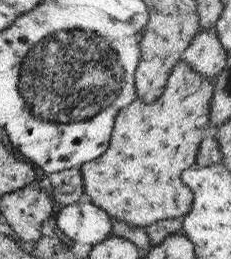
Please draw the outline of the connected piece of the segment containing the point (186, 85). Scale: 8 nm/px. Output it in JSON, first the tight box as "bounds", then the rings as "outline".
{"bounds":[79,61,215,228],"outline":[[[179,61],[172,68],[162,94],[154,102],[144,104],[140,100],[134,100],[130,106],[122,108],[114,119],[107,149],[98,158],[79,167],[83,198],[104,210],[111,220],[116,219],[135,227],[144,228],[164,218],[184,216],[190,210],[193,194],[180,182],[180,172],[190,164],[194,165],[194,156],[201,140],[211,133],[208,106],[215,82],[213,78],[192,72],[186,62]]]}

